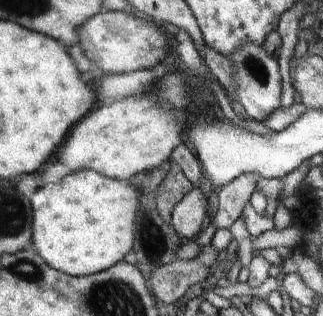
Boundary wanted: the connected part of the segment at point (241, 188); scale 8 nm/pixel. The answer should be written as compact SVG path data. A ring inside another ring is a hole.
M244 173L232 179L227 185L217 189L218 209L211 221L218 228L230 228L234 221L242 215L242 210L256 191L258 180L262 178L256 173Z

